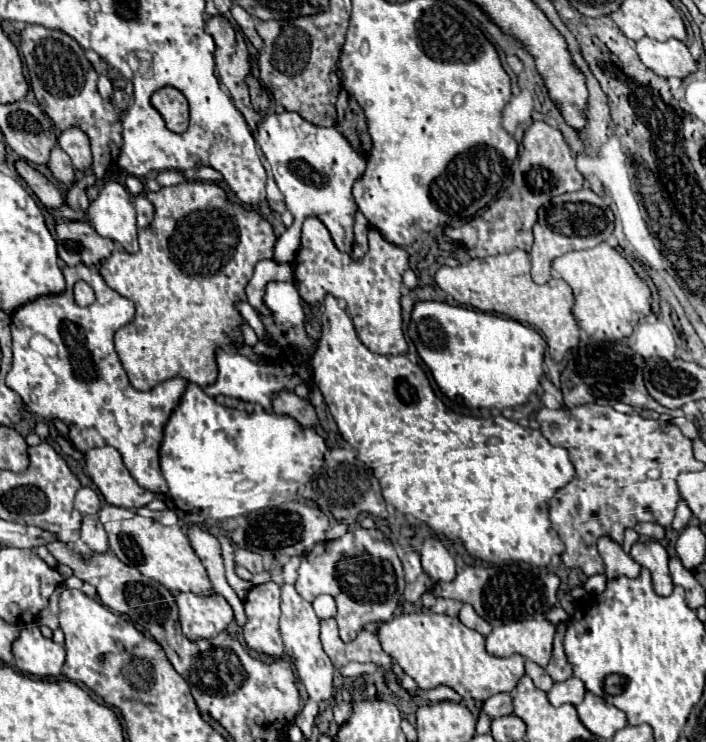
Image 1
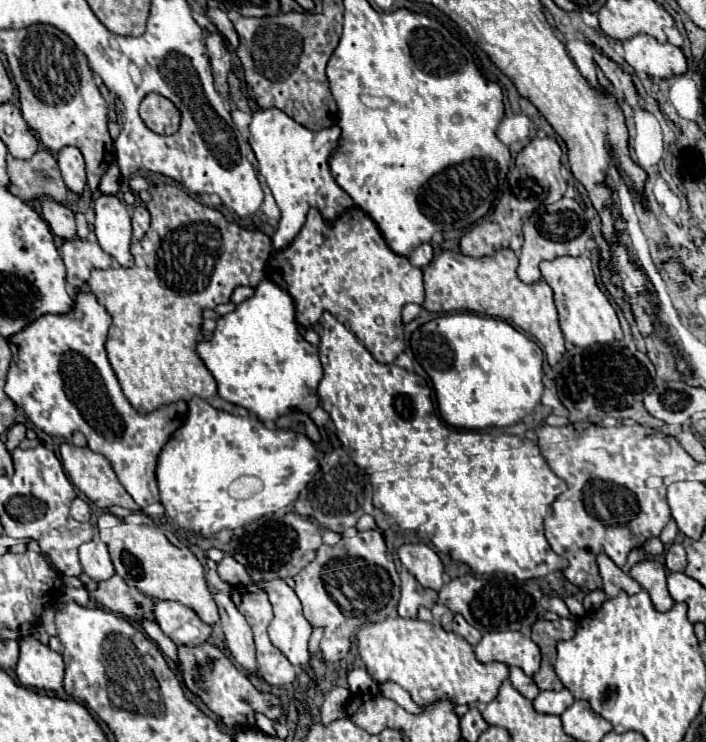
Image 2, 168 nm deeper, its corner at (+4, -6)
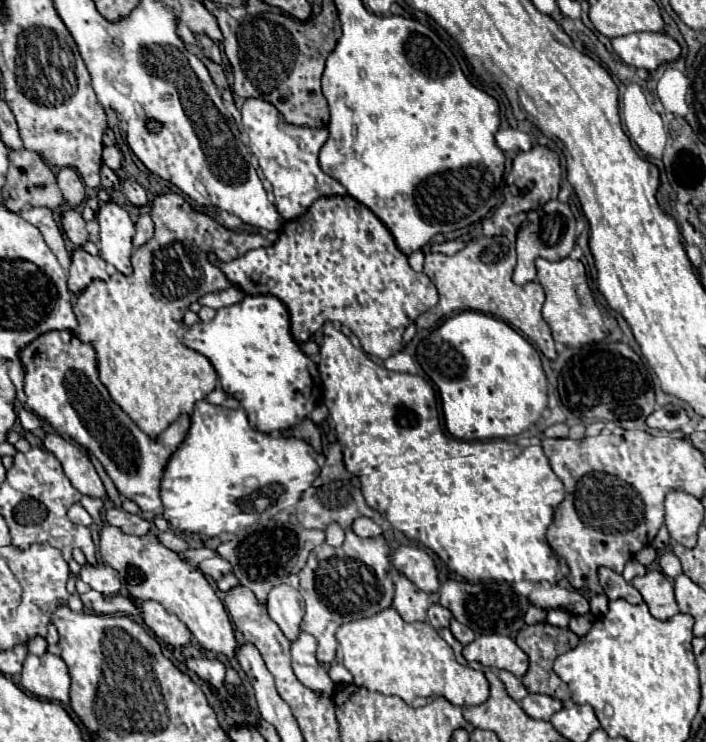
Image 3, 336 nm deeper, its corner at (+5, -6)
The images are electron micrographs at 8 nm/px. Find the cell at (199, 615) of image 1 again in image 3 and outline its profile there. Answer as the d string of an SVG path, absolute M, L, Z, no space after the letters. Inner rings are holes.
M141 602L143 622L163 642L171 646L185 646L191 640L187 626L173 614L169 614L159 602Z

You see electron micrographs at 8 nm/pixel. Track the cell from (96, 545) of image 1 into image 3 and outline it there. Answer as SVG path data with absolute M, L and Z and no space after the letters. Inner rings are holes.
M87 564L83 570L81 570L81 580L85 584L89 584L93 590L101 592L105 600L111 600L119 594L121 590L121 582L119 582L119 576L115 574L115 570L111 570L111 566L107 564L97 564L97 566L91 566Z

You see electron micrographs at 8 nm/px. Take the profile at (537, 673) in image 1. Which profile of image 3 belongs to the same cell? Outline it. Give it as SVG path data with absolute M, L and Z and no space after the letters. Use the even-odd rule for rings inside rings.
M501 670L501 672L499 672L499 678L501 678L501 682L505 684L505 690L507 690L507 694L509 694L513 700L521 702L521 700L527 696L527 690L525 690L523 682L521 682L519 678L515 678L511 672Z

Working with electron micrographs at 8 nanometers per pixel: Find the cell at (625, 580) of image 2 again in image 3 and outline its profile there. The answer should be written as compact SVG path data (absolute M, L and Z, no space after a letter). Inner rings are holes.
M599 568L599 580L601 580L601 586L603 586L603 590L605 590L605 594L607 594L609 600L623 598L629 604L643 602L641 594L633 588L633 584L625 582L625 578L621 574L613 572L611 568Z

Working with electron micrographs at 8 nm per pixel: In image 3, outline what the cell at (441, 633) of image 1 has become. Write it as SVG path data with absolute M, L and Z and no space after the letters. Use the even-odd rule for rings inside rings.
M395 608L381 610L369 618L347 622L337 630L343 666L353 674L353 682L371 692L399 696L413 708L435 698L447 698L455 706L473 706L487 700L487 678L483 672L461 666L451 646L427 622L405 622Z

